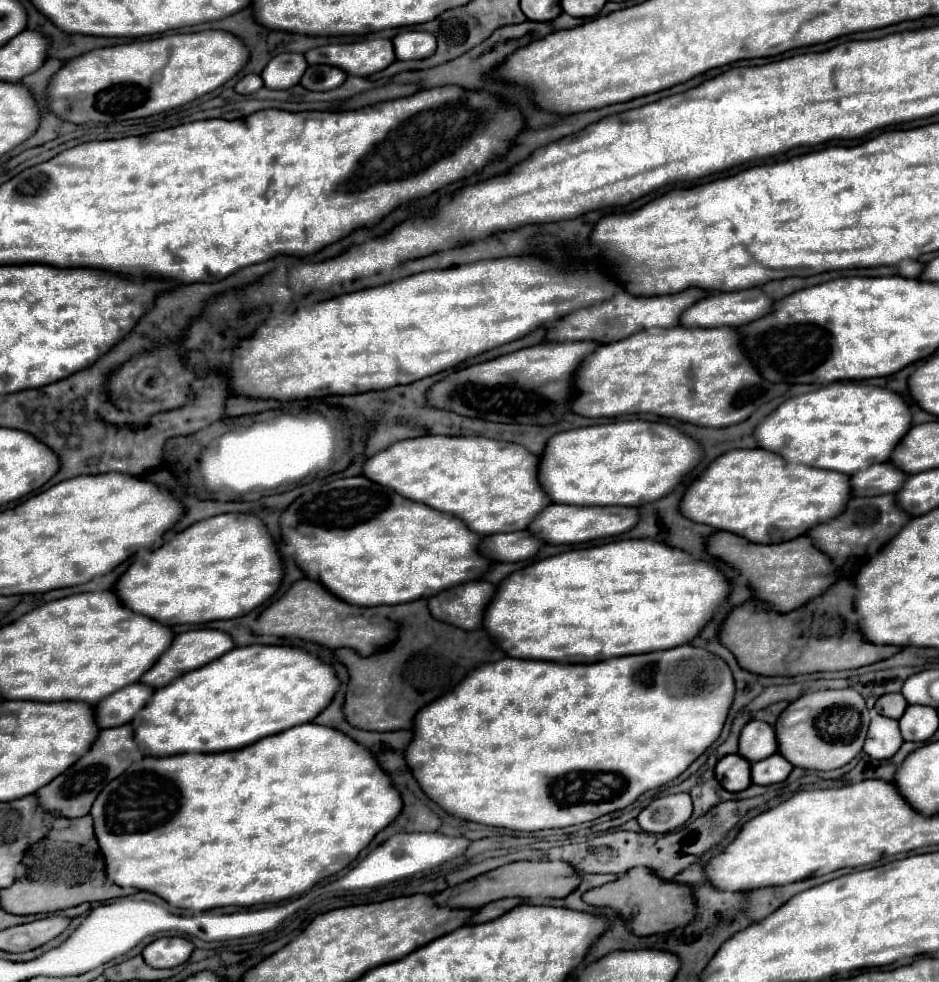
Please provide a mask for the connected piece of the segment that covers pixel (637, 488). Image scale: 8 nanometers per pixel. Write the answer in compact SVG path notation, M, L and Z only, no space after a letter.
M632 419L556 433L542 453L538 475L556 503L640 507L672 493L702 457L702 445L674 425Z

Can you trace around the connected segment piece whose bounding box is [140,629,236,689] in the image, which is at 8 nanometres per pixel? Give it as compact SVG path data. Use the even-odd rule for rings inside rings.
M192 629L186 633L180 633L178 637L174 637L172 641L174 645L170 645L170 649L166 653L162 653L162 657L158 659L158 665L154 665L154 669L150 669L150 673L146 673L146 677L142 677L140 681L150 685L150 687L164 687L170 681L174 681L176 677L180 677L186 671L194 671L200 669L202 665L222 657L222 653L228 653L230 649L234 649L234 641L228 633L224 631L216 631L216 629Z

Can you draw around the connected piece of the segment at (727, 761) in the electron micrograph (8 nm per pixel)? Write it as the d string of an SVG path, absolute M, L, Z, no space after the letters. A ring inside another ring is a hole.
M726 755L716 765L716 779L726 791L744 791L752 785L750 763L740 755Z

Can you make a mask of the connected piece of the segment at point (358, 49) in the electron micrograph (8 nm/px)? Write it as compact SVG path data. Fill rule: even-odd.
M364 39L358 43L336 43L310 49L306 53L308 65L334 65L348 75L368 77L396 61L390 39Z

